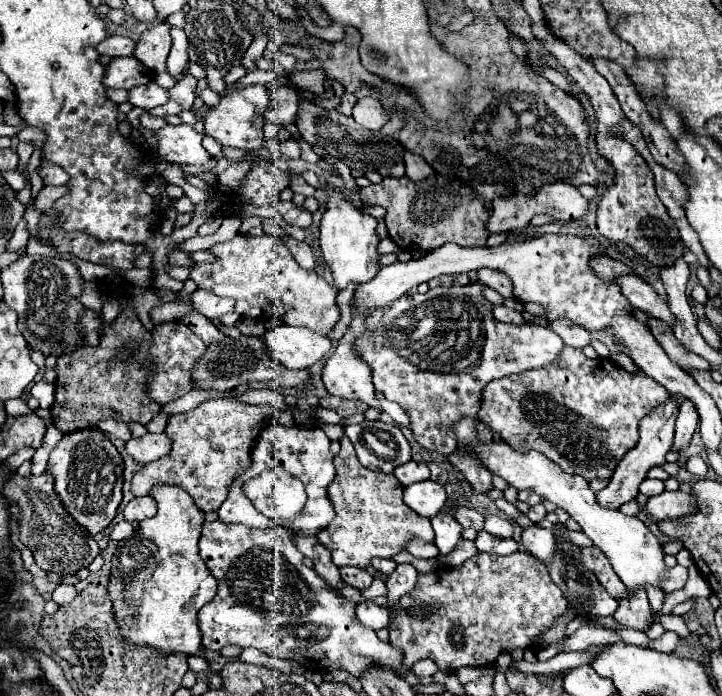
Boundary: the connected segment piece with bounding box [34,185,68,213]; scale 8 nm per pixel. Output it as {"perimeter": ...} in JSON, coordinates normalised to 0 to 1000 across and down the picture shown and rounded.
{"perimeter":[[[61,267],[47,290],[48,302],[60,306],[72,299],[73,292],[94,276],[90,267]]]}

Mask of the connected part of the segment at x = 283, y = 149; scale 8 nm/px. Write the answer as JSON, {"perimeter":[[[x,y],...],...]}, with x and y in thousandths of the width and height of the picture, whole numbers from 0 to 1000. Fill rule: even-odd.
{"perimeter":[[[409,201],[389,204],[389,210],[386,210],[386,218],[392,221],[392,227],[414,227],[414,224],[417,224],[414,204],[409,204]]]}

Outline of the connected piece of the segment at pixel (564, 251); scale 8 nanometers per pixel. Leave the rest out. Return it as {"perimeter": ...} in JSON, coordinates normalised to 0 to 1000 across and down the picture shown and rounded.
{"perimeter":[[[755,336],[749,342],[738,342],[733,348],[694,351],[686,356],[639,356],[633,351],[614,351],[611,356],[591,362],[580,374],[547,376],[542,382],[530,382],[514,405],[506,405],[494,414],[492,431],[500,443],[511,440],[539,440],[558,422],[575,417],[583,405],[594,405],[597,399],[614,394],[636,394],[666,385],[683,385],[699,391],[713,411],[713,428],[727,434],[752,437],[760,460],[771,460],[777,454],[791,457],[802,468],[813,474],[835,474],[855,445],[877,443],[868,428],[860,422],[855,408],[838,405],[824,397],[824,391],[813,382],[819,368],[827,368],[827,356],[819,353],[810,342],[799,339],[766,339]]]}

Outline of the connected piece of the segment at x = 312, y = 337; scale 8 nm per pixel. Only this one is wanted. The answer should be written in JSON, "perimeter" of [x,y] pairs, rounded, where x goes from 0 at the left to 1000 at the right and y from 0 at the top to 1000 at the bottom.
{"perimeter":[[[384,468],[367,480],[373,513],[386,517],[392,526],[417,532],[431,529],[458,500],[458,489],[428,471]]]}

